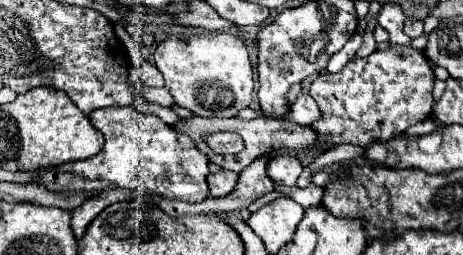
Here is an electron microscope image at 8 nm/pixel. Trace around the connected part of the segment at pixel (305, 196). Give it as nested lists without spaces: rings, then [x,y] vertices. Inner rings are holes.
[[[311,184],[307,188],[297,188],[297,186],[275,186],[277,192],[281,192],[283,196],[289,196],[293,198],[295,202],[299,202],[303,208],[309,208],[309,206],[317,206],[321,204],[321,194],[325,194],[325,186],[317,186],[317,184]]]

